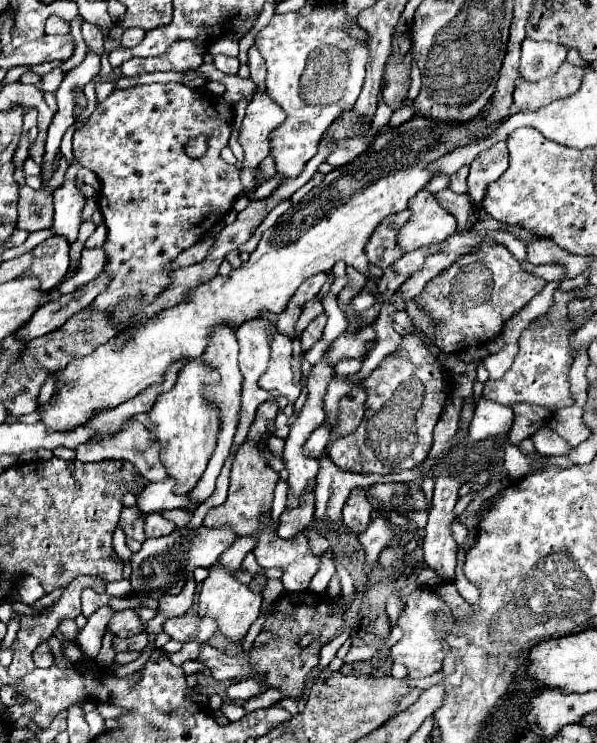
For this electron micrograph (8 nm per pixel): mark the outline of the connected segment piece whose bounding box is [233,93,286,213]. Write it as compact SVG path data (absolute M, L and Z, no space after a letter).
M254 93L254 101L246 107L246 117L244 117L242 125L238 127L238 143L244 147L244 161L241 164L241 183L244 191L236 198L233 204L233 208L237 213L244 210L250 203L250 199L246 193L255 188L255 171L258 165L264 160L264 157L268 157L268 153L270 153L270 139L268 139L268 135L284 119L286 119L284 111L266 93Z

